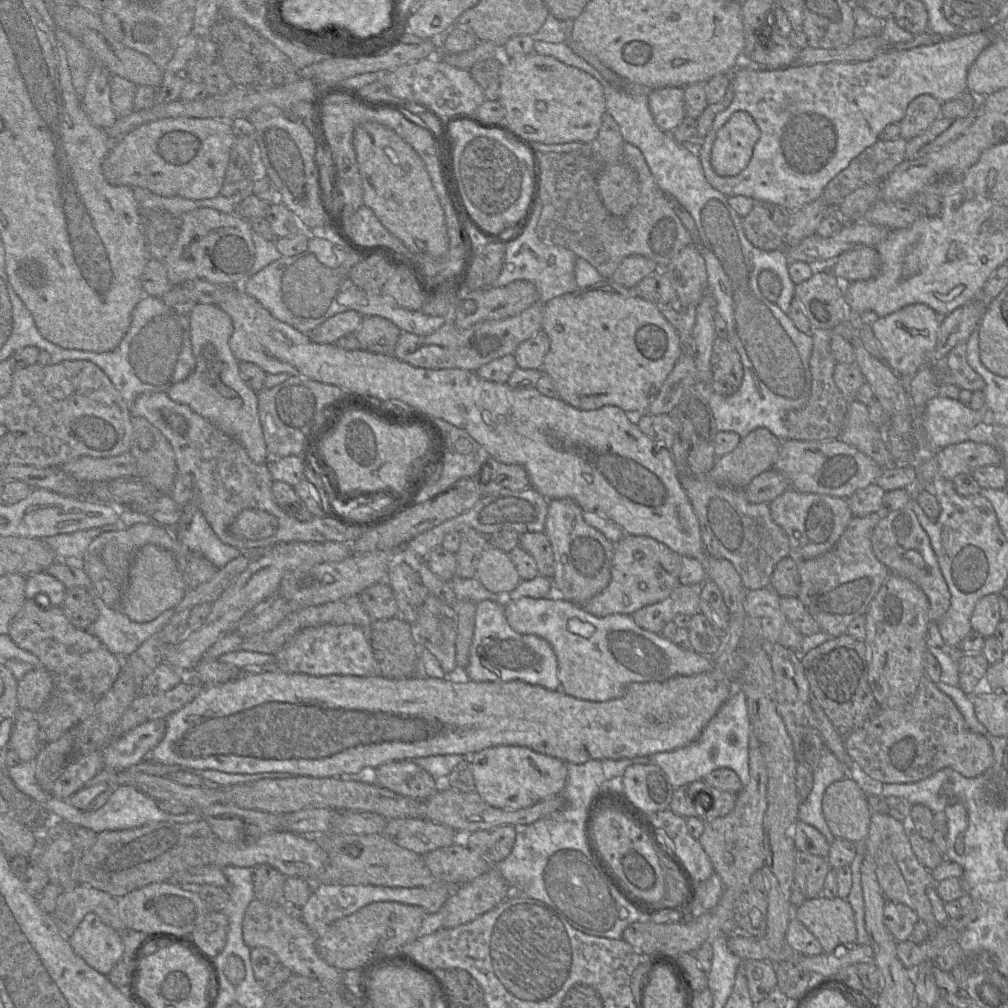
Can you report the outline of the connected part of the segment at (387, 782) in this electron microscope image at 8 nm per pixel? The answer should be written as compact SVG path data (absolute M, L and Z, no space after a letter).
M411 760L387 762L376 769L376 784L396 794L425 800L436 792L434 778Z

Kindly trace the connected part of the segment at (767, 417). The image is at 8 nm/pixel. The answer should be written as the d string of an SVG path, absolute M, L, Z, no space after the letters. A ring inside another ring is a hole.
M537 40L534 42L534 51L542 55L553 56L565 64L580 68L601 83L604 89L607 112L617 122L623 141L640 150L659 188L667 196L675 197L695 221L696 245L705 261L707 271L707 290L717 302L717 312L727 325L727 339L739 353L743 365L742 384L735 394L724 397L714 392L708 397L717 430L735 432L744 438L758 428L766 428L779 440L787 440L788 432L785 427L787 413L802 409L807 404L811 394L809 360L813 339L810 333L799 331L787 315L791 301L794 299L796 285L790 279L788 273L790 261L787 259L784 249L765 251L751 244L745 236L742 218L731 208L727 197L707 182L694 149L678 143L671 133L662 131L655 123L648 106L648 95L653 89L632 86L625 82L623 82L624 86L610 83L591 64L575 53L566 42L552 43ZM763 270L774 272L780 279L782 289L775 303L767 300L758 287L758 277Z

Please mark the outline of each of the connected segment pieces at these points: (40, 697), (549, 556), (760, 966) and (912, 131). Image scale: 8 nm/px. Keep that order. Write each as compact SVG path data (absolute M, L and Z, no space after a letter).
M44 667L26 673L17 685L18 706L21 709L40 712L47 704L54 688L53 674Z
M544 531L520 534L519 545L532 555L539 574L551 579L554 574L554 555Z
M743 960L751 1000L759 1003L777 986L775 964L763 960Z
M929 94L916 97L900 122L900 137L910 140L925 132L941 116L942 103Z

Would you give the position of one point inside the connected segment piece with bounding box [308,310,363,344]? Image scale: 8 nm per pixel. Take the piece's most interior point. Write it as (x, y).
(328, 332)

